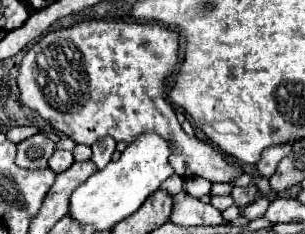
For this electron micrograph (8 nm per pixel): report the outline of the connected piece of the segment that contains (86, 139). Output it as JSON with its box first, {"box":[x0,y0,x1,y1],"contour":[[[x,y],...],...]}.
{"box":[18,20,242,182],"contour":[[[88,20],[42,36],[22,58],[18,72],[20,100],[36,110],[54,130],[70,136],[76,144],[92,146],[98,138],[112,136],[116,142],[134,142],[142,132],[156,132],[176,150],[170,158],[174,172],[182,178],[200,176],[214,182],[234,182],[242,176],[238,162],[226,162],[224,156],[210,144],[184,134],[176,120],[174,108],[166,98],[166,80],[178,62],[178,34],[158,22],[116,22]]]}

